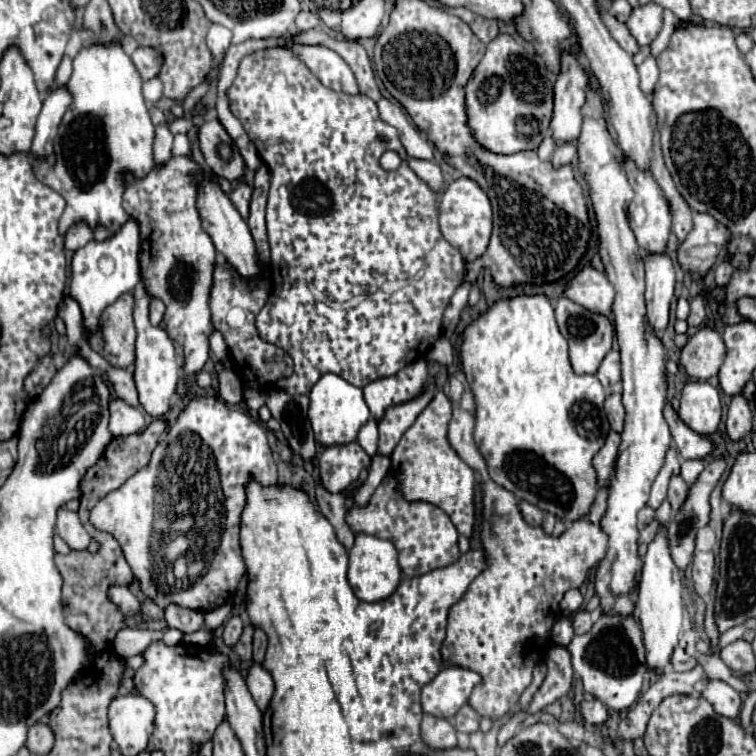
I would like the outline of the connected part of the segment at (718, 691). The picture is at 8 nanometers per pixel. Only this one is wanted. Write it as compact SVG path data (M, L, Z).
M708 681L708 685L702 689L702 697L712 703L712 707L720 713L726 715L728 719L736 719L740 713L742 699L736 689L732 689L724 681Z

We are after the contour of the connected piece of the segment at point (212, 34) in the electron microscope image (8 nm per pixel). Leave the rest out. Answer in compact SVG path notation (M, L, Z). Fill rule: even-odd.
M212 25L210 31L208 31L206 41L208 41L208 49L210 49L210 53L214 55L214 63L212 63L212 69L214 69L214 67L220 65L220 61L222 61L226 49L230 47L232 33L230 33L226 27L222 27L222 25Z

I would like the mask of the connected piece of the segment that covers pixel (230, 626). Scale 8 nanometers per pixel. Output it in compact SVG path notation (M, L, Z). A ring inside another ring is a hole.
M232 617L224 627L224 643L228 647L234 647L238 643L240 635L242 635L242 621L240 621L240 617Z

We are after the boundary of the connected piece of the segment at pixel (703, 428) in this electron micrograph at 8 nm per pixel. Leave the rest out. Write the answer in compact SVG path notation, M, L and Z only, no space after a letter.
M690 381L682 389L680 419L698 435L712 435L722 419L718 389L708 381Z

